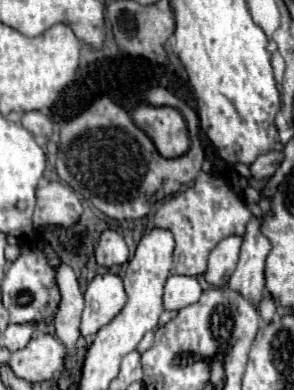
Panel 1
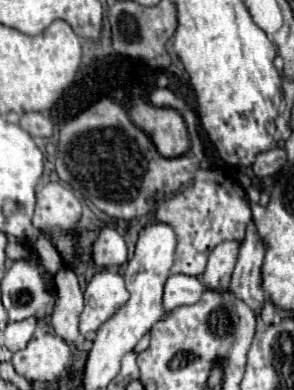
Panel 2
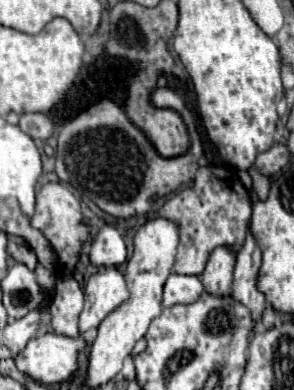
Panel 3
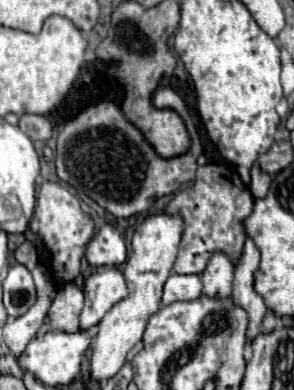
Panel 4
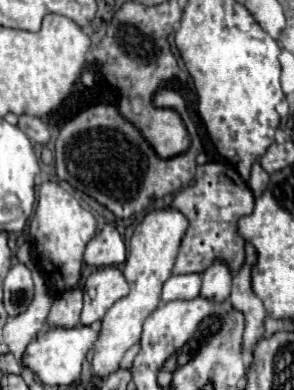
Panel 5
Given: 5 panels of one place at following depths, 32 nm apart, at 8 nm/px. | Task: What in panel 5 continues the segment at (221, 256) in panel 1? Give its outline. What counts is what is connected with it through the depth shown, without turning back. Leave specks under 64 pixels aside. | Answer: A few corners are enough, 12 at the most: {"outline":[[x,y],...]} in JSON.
{"outline":[[222,258],[202,272],[202,296],[230,296],[232,270]]}

